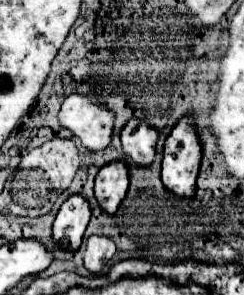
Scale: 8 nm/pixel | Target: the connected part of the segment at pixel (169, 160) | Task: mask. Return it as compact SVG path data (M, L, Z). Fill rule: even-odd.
M181 118L165 140L161 170L163 186L175 196L191 198L195 194L199 162L201 144L197 140L193 122L189 118Z

